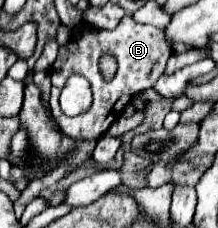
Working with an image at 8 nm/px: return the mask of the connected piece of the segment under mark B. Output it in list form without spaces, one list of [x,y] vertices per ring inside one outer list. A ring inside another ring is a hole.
[[[124,16],[114,30],[98,30],[98,28],[74,30],[70,42],[60,46],[58,58],[50,70],[52,74],[52,116],[58,122],[60,130],[74,140],[98,140],[110,128],[110,124],[118,118],[120,114],[118,110],[130,104],[132,96],[154,86],[154,80],[152,80],[154,66],[158,64],[158,78],[160,78],[164,74],[164,66],[170,56],[172,56],[172,46],[166,42],[164,30],[138,23],[132,16]],[[104,52],[112,52],[118,60],[118,72],[112,82],[104,82],[100,74],[99,60]],[[72,72],[82,72],[84,76],[88,76],[88,80],[92,82],[92,90],[94,90],[94,102],[84,114],[64,116],[60,112],[58,96],[60,96],[64,80]]]

